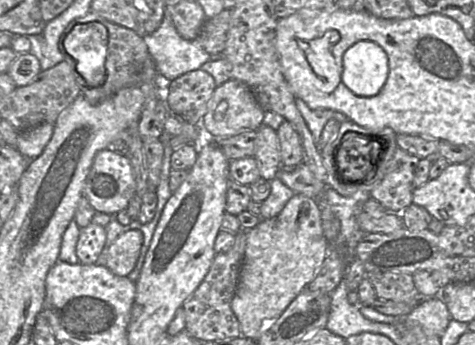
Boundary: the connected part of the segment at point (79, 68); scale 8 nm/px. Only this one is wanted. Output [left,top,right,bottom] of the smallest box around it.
[63,22,108,87]

